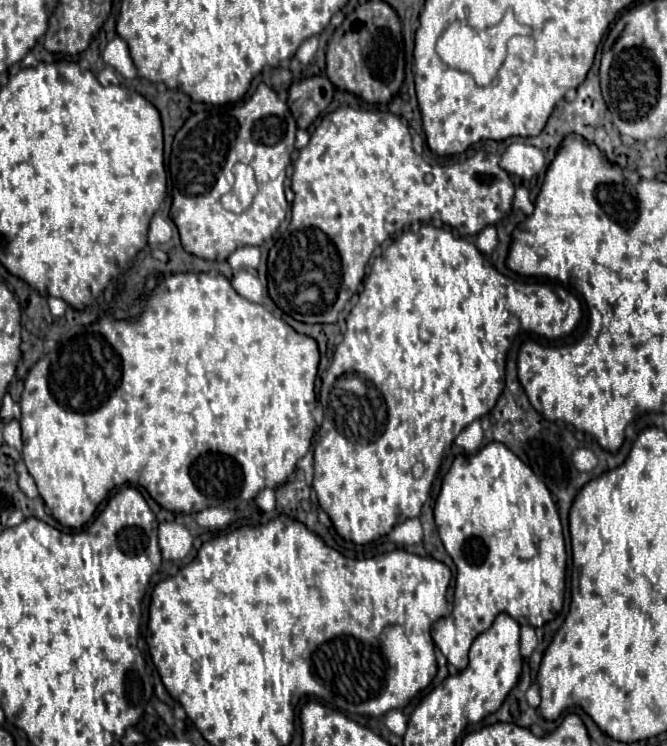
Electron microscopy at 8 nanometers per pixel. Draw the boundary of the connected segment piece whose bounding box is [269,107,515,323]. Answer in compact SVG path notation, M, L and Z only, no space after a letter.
M339 107L321 119L307 147L299 151L299 159L293 163L291 189L295 199L289 237L269 253L269 295L283 313L303 323L335 323L339 311L351 299L349 291L357 293L375 247L399 229L409 227L413 221L441 219L455 227L459 235L471 237L511 213L515 191L511 177L499 167L497 155L477 153L463 163L430 165L413 151L409 129L397 115L351 107Z

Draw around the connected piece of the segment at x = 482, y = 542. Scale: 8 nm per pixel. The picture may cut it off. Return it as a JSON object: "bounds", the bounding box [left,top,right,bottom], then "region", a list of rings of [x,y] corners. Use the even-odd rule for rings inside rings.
{"bounds":[431,443,567,671],"region":[[[487,443],[477,453],[455,457],[435,501],[435,523],[445,551],[455,561],[457,581],[451,615],[433,623],[431,637],[457,671],[465,669],[473,639],[487,631],[499,613],[509,613],[519,625],[541,627],[561,611],[567,553],[557,507],[545,483],[503,443]]]}

